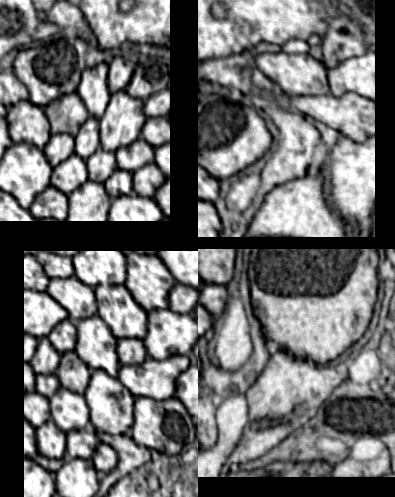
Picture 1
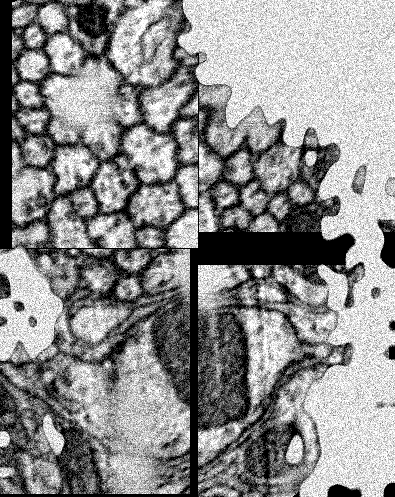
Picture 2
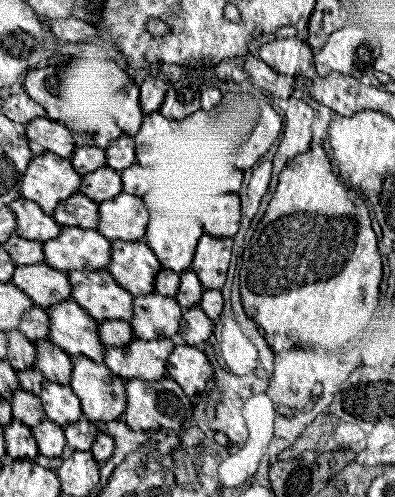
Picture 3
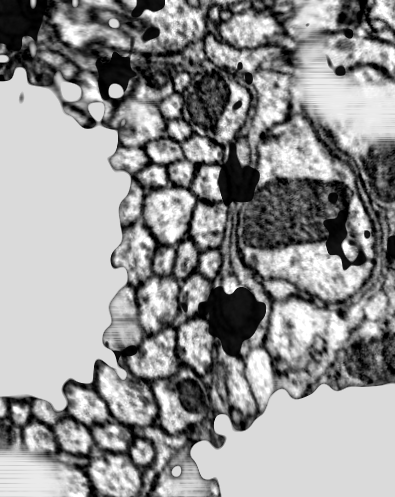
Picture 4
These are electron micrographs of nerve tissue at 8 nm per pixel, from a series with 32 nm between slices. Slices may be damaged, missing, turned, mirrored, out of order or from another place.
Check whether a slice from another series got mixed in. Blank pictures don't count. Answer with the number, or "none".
none

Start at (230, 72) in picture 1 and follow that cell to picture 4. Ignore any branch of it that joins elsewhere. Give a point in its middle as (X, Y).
(196, 52)

